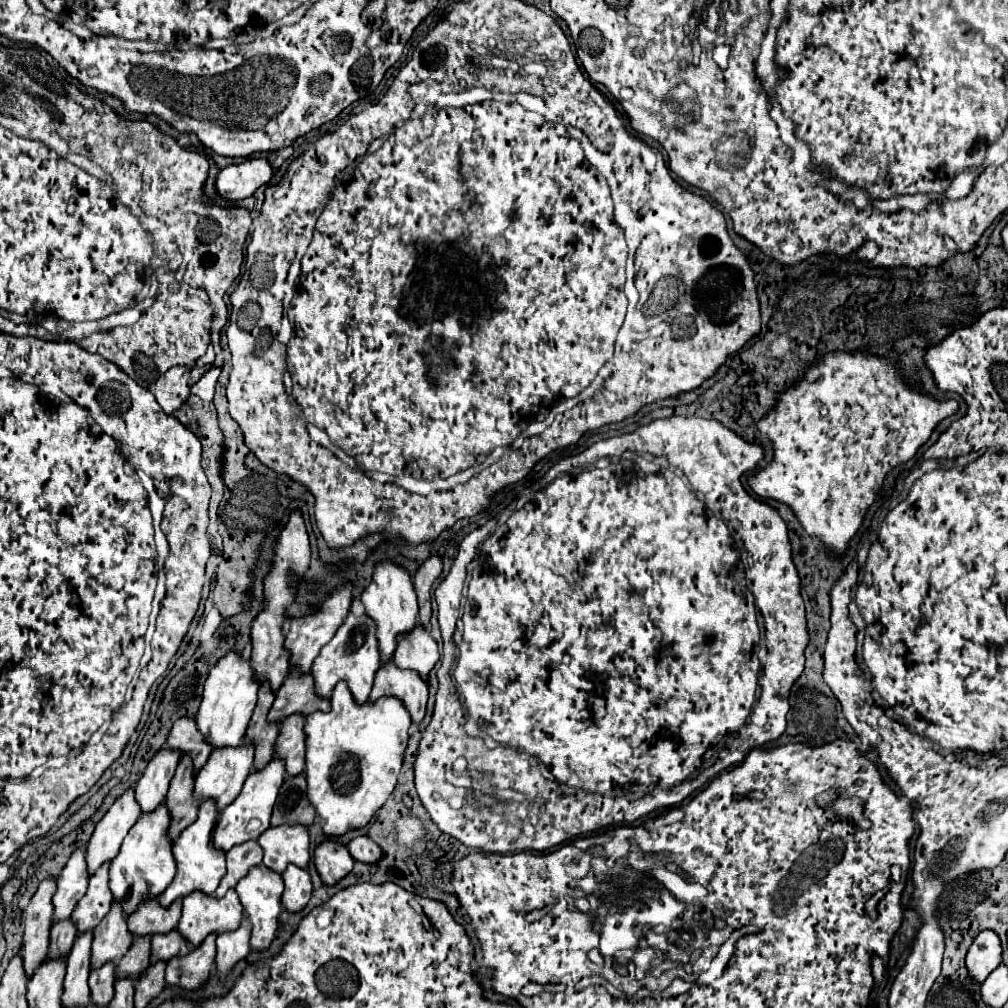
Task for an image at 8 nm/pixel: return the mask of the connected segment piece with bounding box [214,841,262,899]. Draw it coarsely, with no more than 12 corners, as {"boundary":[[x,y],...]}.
{"boundary":[[256,841],[232,847],[226,853],[226,875],[214,897],[248,875],[262,865],[262,847]]}

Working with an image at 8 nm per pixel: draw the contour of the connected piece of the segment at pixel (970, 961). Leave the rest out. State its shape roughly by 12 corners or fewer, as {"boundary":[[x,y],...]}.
{"boundary":[[994,931],[978,933],[966,955],[968,979],[984,983],[1002,947]]}

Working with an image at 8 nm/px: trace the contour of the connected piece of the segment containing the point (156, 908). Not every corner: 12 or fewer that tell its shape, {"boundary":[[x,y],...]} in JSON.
{"boundary":[[146,903],[130,915],[132,937],[168,933],[176,929],[180,905],[168,909]]}

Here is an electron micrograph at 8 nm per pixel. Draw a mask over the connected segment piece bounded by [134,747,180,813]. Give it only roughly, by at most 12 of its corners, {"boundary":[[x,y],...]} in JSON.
{"boundary":[[166,747],[152,757],[134,787],[142,813],[164,803],[178,755]]}

